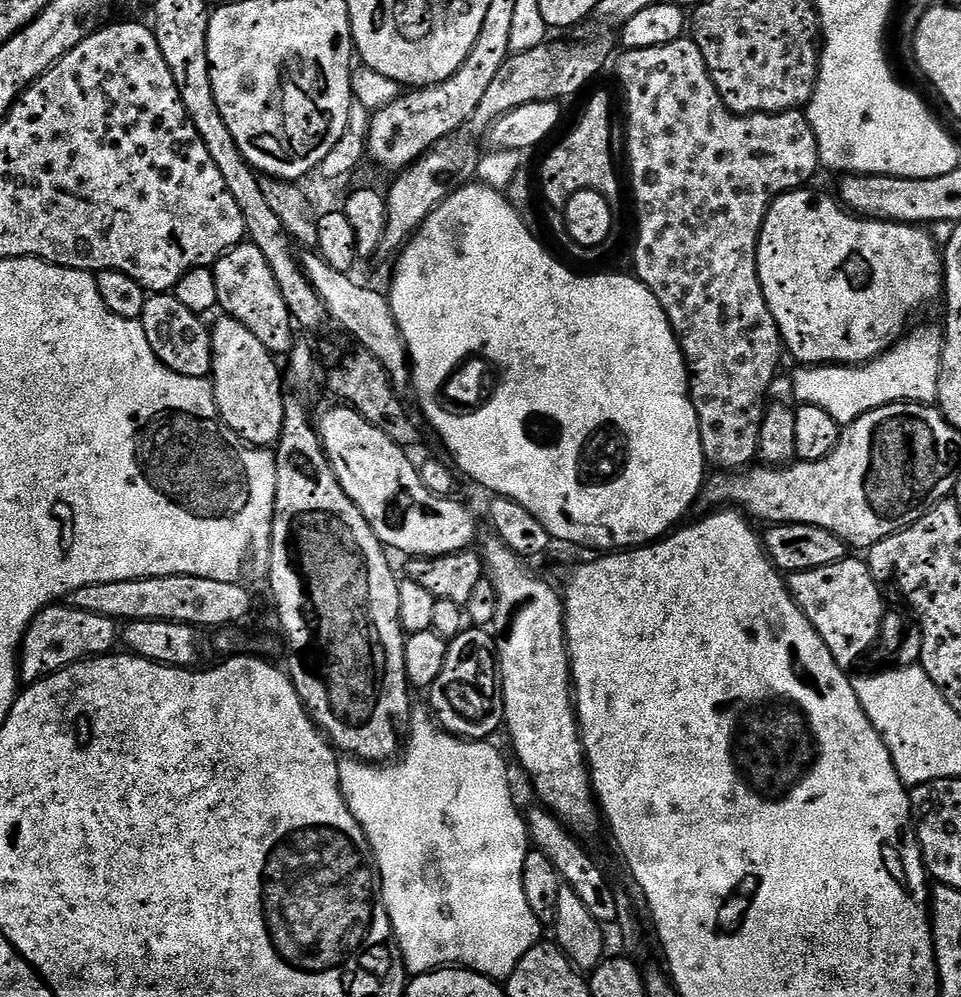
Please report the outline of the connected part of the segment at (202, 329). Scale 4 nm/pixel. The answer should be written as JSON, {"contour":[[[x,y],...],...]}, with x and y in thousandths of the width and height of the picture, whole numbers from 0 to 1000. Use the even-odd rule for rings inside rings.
{"contour":[[[182,295],[155,296],[150,314],[145,319],[152,331],[152,339],[156,339],[156,347],[163,359],[177,371],[198,379],[213,379],[221,372],[221,334],[217,326],[215,324],[212,326],[208,321],[211,320],[205,314],[194,311],[194,307],[189,307],[189,303],[185,303]]]}

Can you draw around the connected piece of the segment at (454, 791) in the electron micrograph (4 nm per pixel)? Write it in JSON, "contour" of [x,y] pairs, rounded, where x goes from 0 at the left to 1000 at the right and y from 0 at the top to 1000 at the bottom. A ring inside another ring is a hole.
{"contour":[[[445,712],[430,713],[427,729],[422,734],[422,753],[419,758],[420,766],[380,764],[369,760],[355,761],[354,795],[358,798],[360,808],[377,828],[387,850],[391,872],[395,874],[395,902],[402,909],[402,917],[408,926],[408,937],[416,950],[416,960],[420,962],[420,970],[430,980],[467,969],[478,969],[510,983],[528,984],[529,979],[535,977],[535,969],[543,965],[543,957],[547,957],[547,953],[552,953],[557,947],[563,946],[564,928],[560,921],[556,921],[556,913],[552,913],[552,908],[547,906],[547,893],[543,893],[543,869],[552,854],[549,824],[546,815],[541,815],[533,803],[533,790],[529,787],[529,770],[524,767],[524,758],[512,744],[485,742],[482,738],[463,734]]]}

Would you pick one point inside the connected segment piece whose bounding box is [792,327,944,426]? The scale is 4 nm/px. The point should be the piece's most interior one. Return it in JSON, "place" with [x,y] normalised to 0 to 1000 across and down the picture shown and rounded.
{"place":[946,372]}

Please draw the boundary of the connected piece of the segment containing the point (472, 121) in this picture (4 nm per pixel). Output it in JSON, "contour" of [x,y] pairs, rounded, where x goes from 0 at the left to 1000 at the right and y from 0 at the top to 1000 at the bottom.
{"contour":[[[624,36],[613,44],[567,42],[546,52],[530,55],[522,70],[518,70],[514,82],[510,82],[502,102],[497,102],[497,110],[493,110],[488,118],[485,132],[491,136],[503,137],[515,120],[539,106],[547,106],[561,100],[579,100],[583,96],[595,96],[598,92],[606,91],[627,70],[636,52],[636,42]]]}

